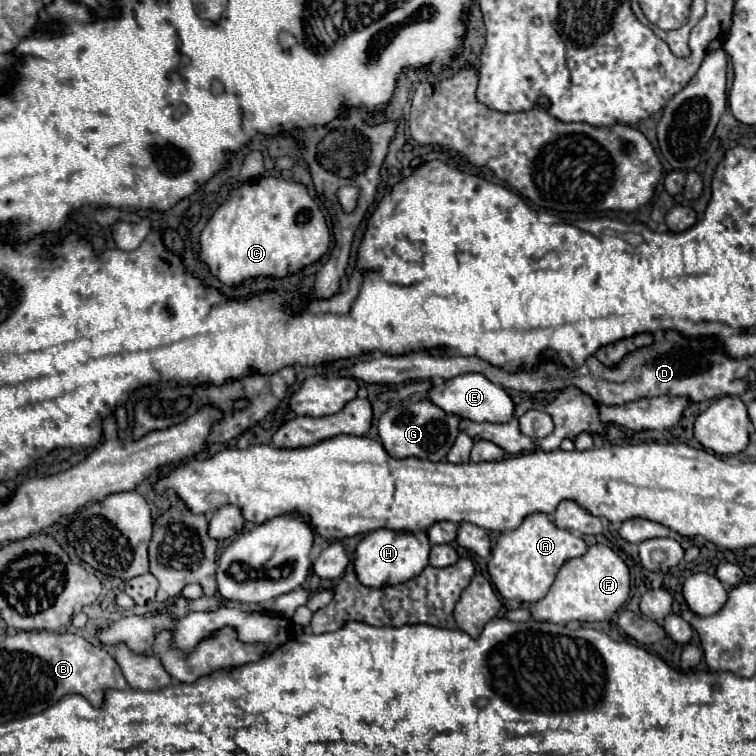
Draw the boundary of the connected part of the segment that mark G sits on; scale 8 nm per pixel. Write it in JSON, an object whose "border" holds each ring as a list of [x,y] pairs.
{"border":[[[427,399],[403,401],[381,415],[379,437],[383,441],[385,451],[395,459],[419,457],[427,461],[445,461],[445,455],[449,453],[451,445],[459,435],[459,421],[461,417],[443,413],[443,409],[439,409],[437,405],[431,405],[431,401]]]}

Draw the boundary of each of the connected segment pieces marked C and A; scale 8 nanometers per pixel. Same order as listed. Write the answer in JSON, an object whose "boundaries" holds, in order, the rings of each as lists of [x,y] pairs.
{"boundaries":[[[[261,177],[235,187],[199,235],[199,257],[211,275],[231,287],[251,277],[285,279],[327,254],[332,236],[319,205],[299,183]]],[[[533,513],[517,529],[499,535],[491,551],[489,575],[501,597],[535,603],[545,597],[561,565],[573,557],[585,555],[585,551],[587,543],[581,537],[575,537],[567,529],[559,529],[545,513]]]]}

